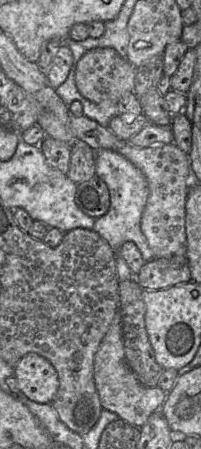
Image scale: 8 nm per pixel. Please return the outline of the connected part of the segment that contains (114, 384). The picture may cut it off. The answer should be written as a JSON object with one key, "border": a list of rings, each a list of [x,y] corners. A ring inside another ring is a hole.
{"border":[[[119,312],[115,315],[95,354],[94,380],[102,407],[116,413],[119,418],[139,428],[147,422],[153,413],[160,412],[168,393],[159,386],[147,387],[143,385],[128,366]]]}

